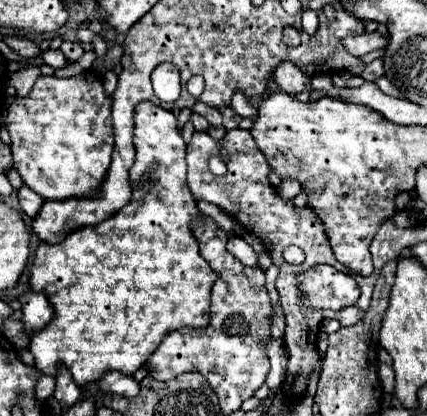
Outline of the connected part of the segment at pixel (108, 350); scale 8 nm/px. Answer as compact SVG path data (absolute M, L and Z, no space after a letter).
M149 100L137 104L133 144L137 158L129 174L133 188L129 204L97 226L83 226L67 234L61 244L39 244L33 264L35 272L31 266L31 290L45 292L55 310L49 326L31 336L29 350L35 358L35 368L57 376L57 368L63 364L79 386L99 382L111 370L133 376L157 350L167 332L183 326L209 326L211 288L217 274L199 256L197 240L193 240L189 230L189 222L199 210L185 182L185 142L177 132L175 114Z

